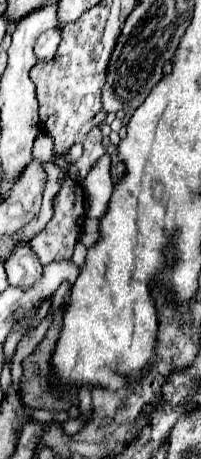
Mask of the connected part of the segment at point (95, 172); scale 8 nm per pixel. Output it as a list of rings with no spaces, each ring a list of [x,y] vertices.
[[[105,153],[96,160],[88,176],[82,180],[82,186],[86,188],[86,216],[88,218],[102,218],[102,212],[108,206],[110,194],[112,194],[112,176],[110,176],[110,156]]]

